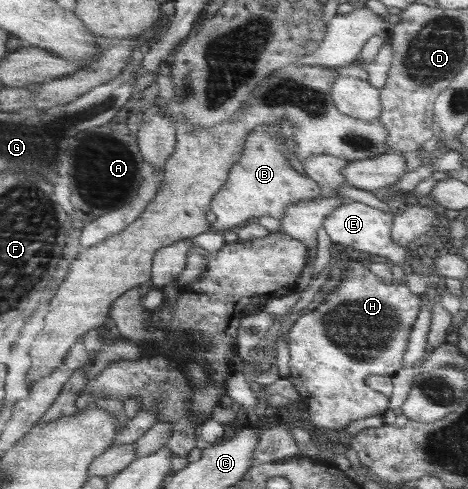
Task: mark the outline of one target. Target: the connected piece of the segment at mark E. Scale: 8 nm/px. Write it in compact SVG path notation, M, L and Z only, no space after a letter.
M349 201L333 210L323 221L331 242L353 250L361 250L365 254L373 254L387 258L391 265L407 267L406 247L398 245L392 239L394 218L393 214L373 208L365 203Z

